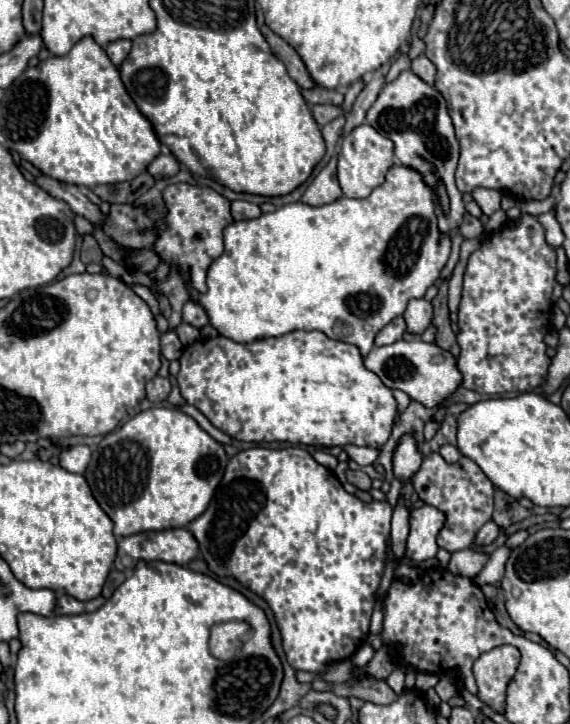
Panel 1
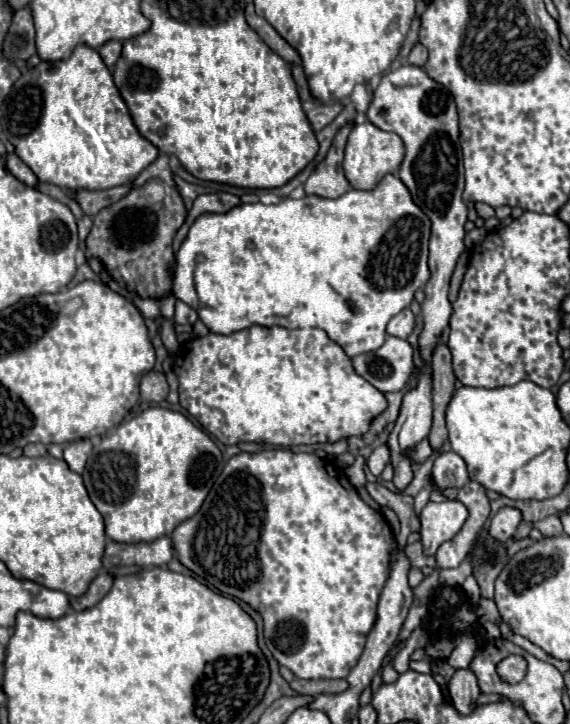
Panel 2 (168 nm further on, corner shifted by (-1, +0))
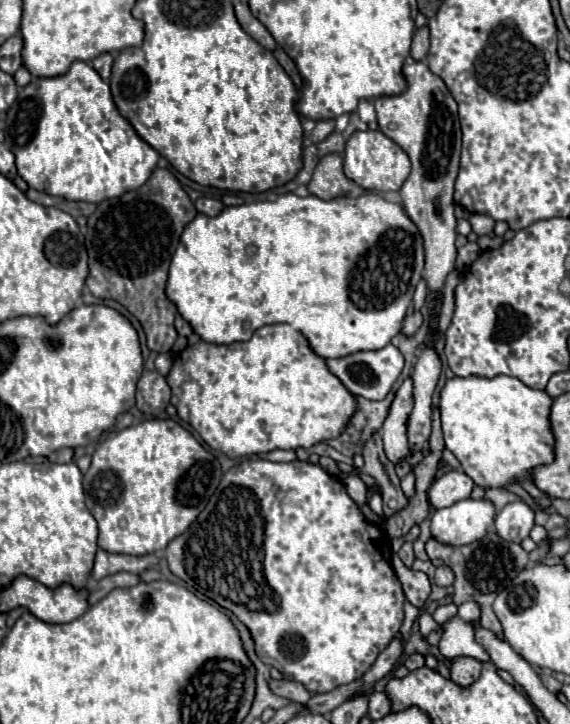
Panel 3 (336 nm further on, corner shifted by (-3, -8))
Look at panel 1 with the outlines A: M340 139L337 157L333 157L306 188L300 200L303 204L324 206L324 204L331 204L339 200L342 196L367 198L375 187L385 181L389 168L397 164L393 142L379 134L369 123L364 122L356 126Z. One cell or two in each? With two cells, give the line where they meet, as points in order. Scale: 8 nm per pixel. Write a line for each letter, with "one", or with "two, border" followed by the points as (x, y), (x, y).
A: two, border (337, 157), (337, 181), (344, 195)

